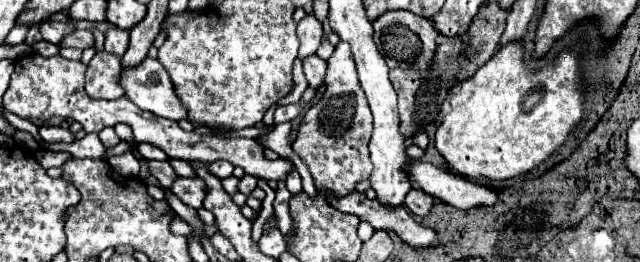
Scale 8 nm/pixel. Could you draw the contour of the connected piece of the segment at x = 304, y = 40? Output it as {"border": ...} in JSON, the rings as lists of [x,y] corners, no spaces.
{"border":[[[305,16],[299,24],[297,24],[297,36],[299,36],[299,60],[311,56],[317,52],[319,44],[321,44],[321,22],[315,16]]]}

